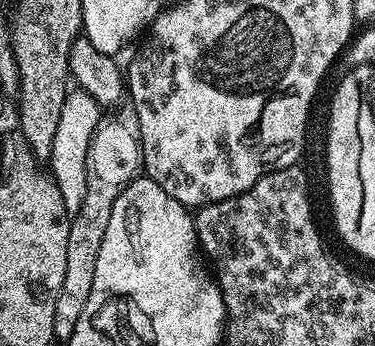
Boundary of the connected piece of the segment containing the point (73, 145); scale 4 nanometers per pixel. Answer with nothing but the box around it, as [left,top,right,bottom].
[47,88,103,216]

